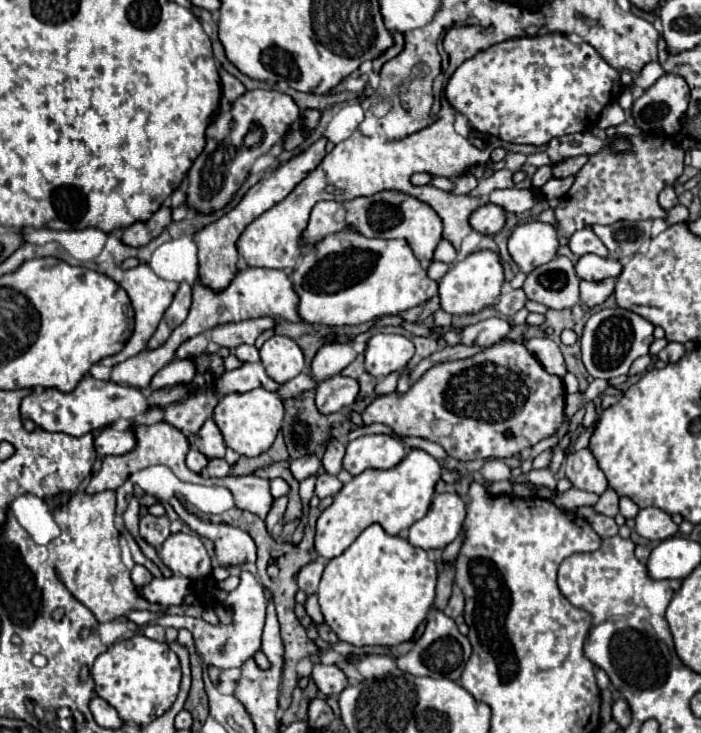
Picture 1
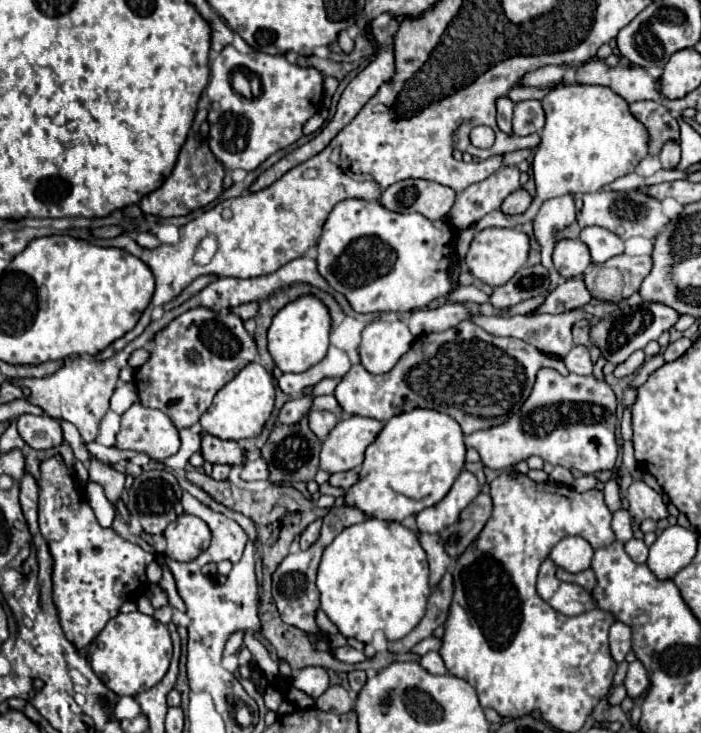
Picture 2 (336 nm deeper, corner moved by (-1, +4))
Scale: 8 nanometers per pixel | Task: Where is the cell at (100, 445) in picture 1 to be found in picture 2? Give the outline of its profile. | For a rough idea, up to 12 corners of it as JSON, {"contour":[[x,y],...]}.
{"contour":[[135,402],[121,416],[117,448],[173,456],[179,432]]}

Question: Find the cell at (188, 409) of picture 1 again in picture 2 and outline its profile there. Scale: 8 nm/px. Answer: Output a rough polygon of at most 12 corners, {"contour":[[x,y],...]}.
{"contour":[[195,308],[135,370],[177,430],[257,356],[233,312]]}

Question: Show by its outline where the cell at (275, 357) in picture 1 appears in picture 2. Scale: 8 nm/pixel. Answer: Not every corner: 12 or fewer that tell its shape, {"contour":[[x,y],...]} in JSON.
{"contour":[[301,296],[269,328],[281,372],[305,372],[329,348],[327,308]]}

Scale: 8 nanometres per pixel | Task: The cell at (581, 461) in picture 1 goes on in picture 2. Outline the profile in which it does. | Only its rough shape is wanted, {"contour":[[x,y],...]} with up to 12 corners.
{"contour":[[537,374],[509,424],[465,444],[495,470],[533,454],[613,470],[617,398],[605,380]]}

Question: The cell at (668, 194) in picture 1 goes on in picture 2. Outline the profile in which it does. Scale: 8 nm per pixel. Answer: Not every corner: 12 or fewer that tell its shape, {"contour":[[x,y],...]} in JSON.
{"contour":[[677,142],[665,144],[659,160],[665,170],[677,168],[681,148]]}

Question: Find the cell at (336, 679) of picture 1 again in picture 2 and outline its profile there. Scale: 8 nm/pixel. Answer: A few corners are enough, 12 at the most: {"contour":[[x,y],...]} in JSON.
{"contour":[[301,668],[291,684],[317,698],[329,688],[325,668]]}

